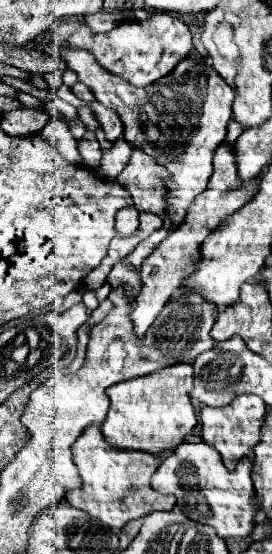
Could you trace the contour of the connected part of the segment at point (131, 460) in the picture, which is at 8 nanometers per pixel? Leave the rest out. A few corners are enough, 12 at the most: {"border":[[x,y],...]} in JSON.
{"border":[[77,438],[83,486],[67,502],[115,530],[175,496],[151,488],[155,454]]}

